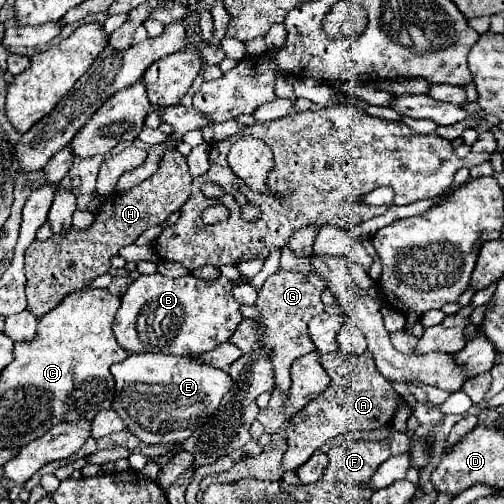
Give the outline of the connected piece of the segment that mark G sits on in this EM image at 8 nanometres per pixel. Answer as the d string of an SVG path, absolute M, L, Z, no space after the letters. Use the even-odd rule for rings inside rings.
M279 268L275 274L271 274L263 288L259 290L259 298L255 306L261 312L263 322L255 324L253 320L243 320L237 328L237 332L231 336L231 344L239 346L243 354L253 352L257 348L267 348L271 350L271 362L275 370L275 384L281 390L289 390L291 386L291 364L303 354L309 354L315 350L309 334L307 334L307 324L313 316L323 312L321 304L321 292L325 290L325 284L321 278L297 270L283 270Z

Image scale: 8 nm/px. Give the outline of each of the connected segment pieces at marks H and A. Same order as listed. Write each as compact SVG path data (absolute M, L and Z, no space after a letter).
M177 150L165 152L159 170L151 174L147 180L137 184L135 188L119 194L111 194L97 210L95 220L89 228L69 228L59 236L51 236L49 240L33 240L25 252L25 296L27 310L41 318L49 310L53 310L67 294L75 290L87 288L97 276L107 274L111 268L111 258L119 254L121 248L135 244L135 240L151 226L165 222L173 212L181 210L191 194L191 174L187 168L187 160Z
M369 350L359 356L347 356L343 352L331 352L321 356L321 366L331 378L331 384L313 398L301 412L297 412L287 424L287 452L283 456L283 472L295 472L305 464L315 450L319 450L327 440L347 432L347 430L377 430L389 426L395 406L399 404L399 394L393 390L391 382L381 376L375 368L375 360Z

